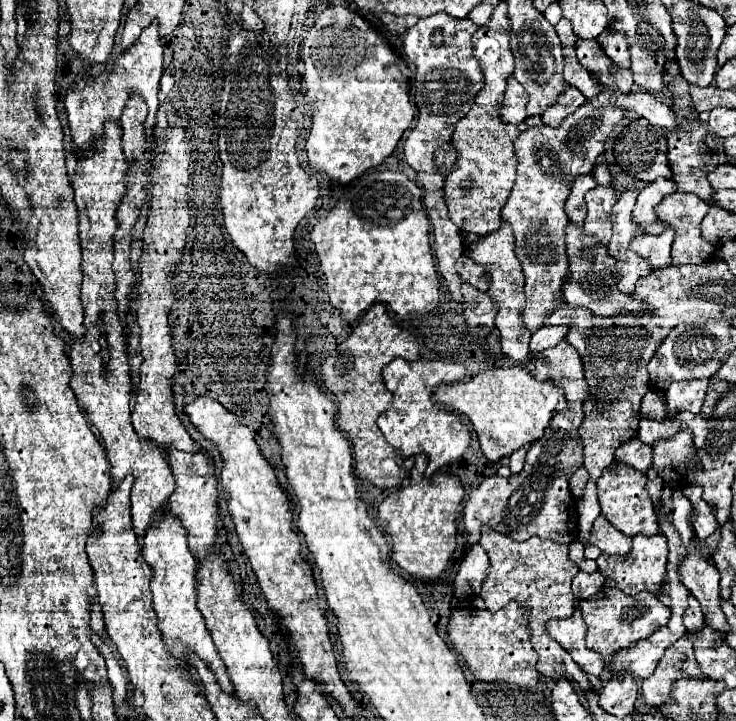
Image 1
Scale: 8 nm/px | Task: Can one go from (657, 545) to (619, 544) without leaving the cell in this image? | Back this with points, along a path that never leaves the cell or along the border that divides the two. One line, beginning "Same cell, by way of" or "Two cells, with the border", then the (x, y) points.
Two cells, with the border (602, 553), (619, 556), (624, 556), (625, 554), (628, 554), (632, 548), (633, 537)

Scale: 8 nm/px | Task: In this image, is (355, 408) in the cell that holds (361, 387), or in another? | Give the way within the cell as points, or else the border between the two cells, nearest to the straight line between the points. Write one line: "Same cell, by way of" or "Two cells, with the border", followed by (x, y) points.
Same cell, by way of (356, 396)

